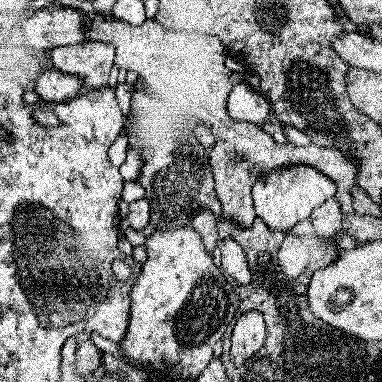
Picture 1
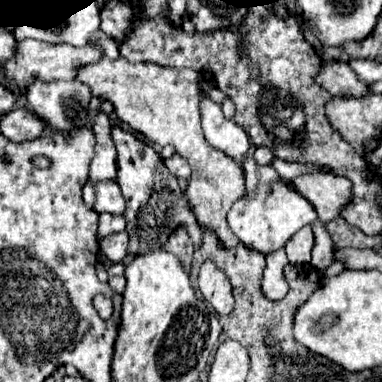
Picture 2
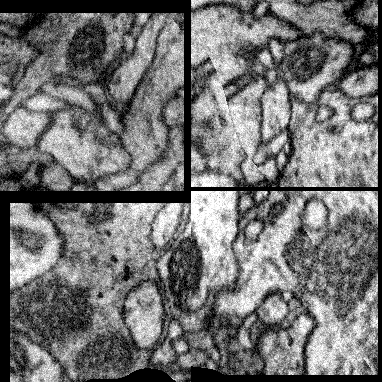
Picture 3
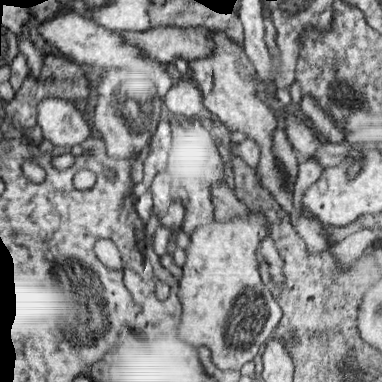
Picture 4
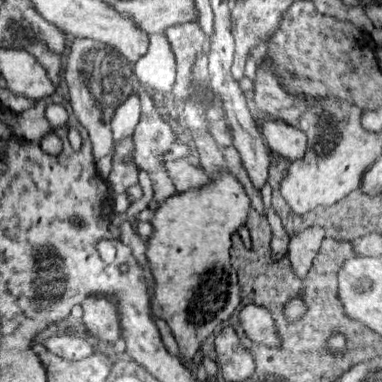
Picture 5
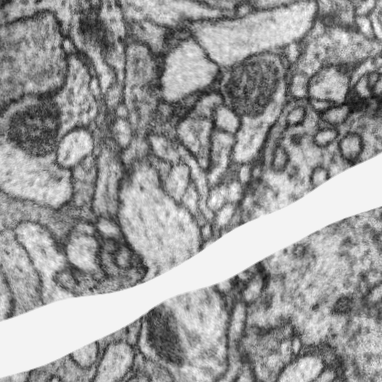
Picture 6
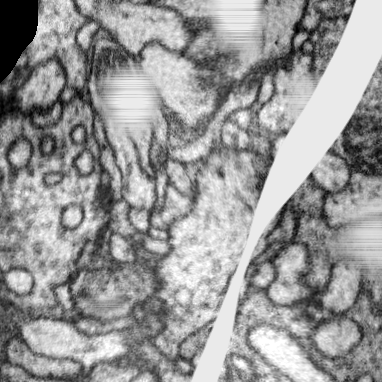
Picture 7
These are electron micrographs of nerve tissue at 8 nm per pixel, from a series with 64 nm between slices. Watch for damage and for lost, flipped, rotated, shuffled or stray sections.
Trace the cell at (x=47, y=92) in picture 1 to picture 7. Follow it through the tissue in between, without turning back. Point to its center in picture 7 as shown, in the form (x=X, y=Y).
(x=44, y=86)

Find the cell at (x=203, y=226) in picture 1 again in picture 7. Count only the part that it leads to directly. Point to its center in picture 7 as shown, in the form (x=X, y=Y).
(x=177, y=172)

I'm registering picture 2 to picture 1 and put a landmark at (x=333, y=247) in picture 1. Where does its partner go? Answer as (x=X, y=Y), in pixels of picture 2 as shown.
(x=311, y=275)

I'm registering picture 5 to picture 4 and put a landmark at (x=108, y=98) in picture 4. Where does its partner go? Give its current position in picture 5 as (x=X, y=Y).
(x=75, y=61)

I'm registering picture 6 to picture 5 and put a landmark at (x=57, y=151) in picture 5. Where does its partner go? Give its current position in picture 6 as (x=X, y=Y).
(x=295, y=147)

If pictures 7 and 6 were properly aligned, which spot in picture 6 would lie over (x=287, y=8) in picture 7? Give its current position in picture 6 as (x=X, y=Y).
(x=82, y=7)

